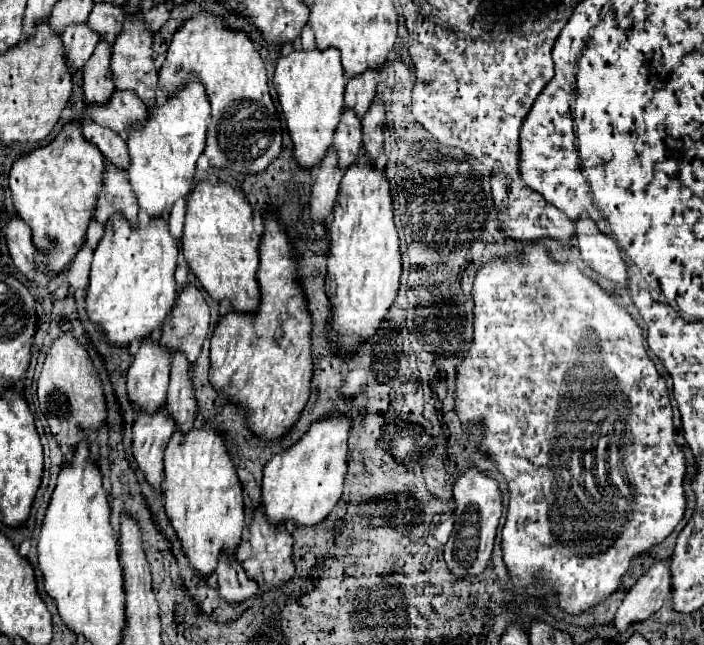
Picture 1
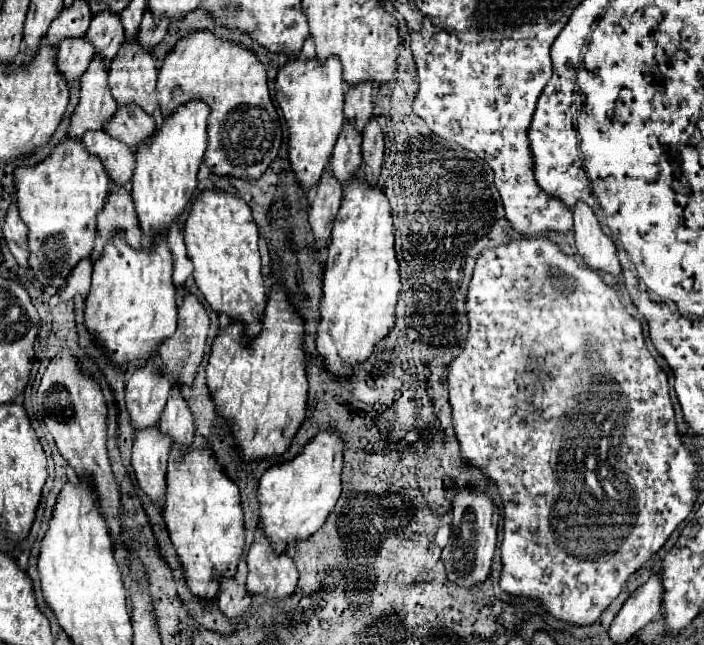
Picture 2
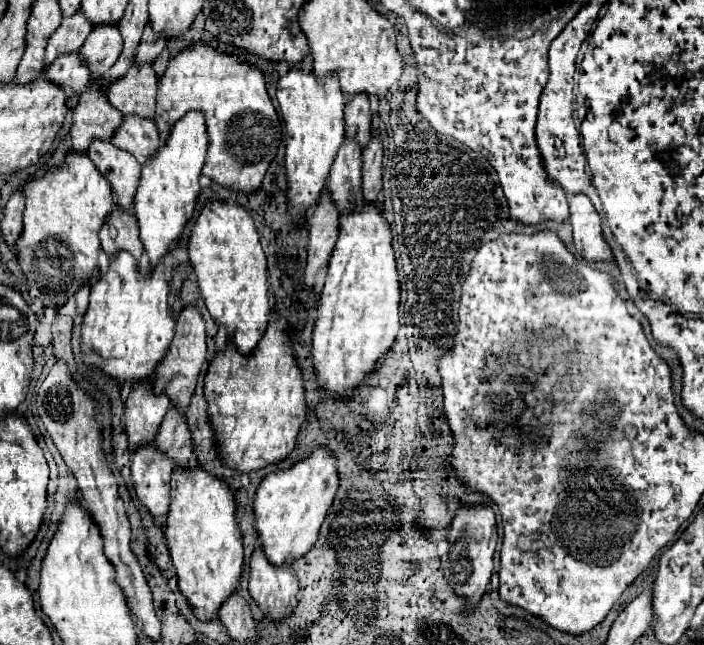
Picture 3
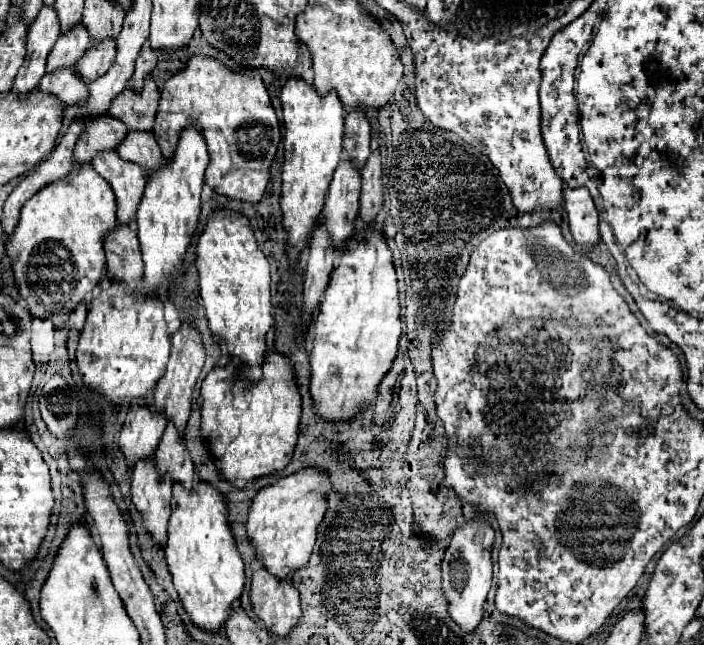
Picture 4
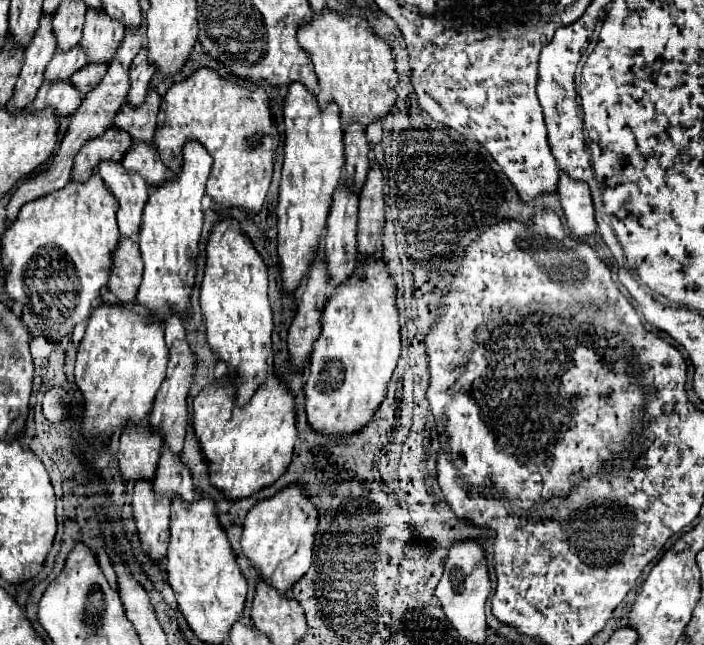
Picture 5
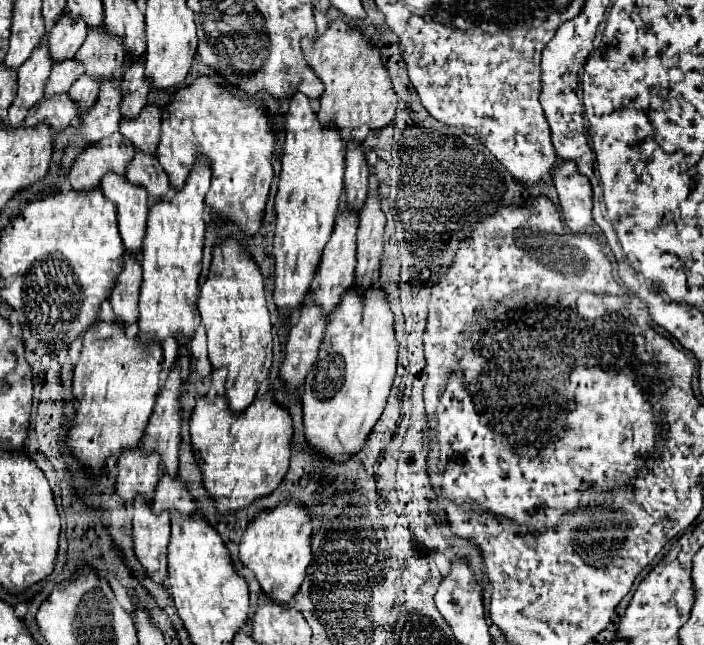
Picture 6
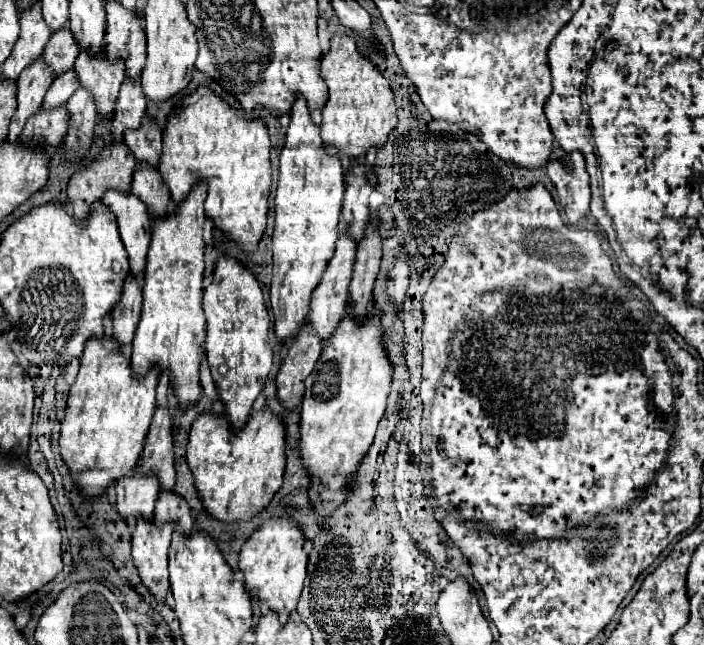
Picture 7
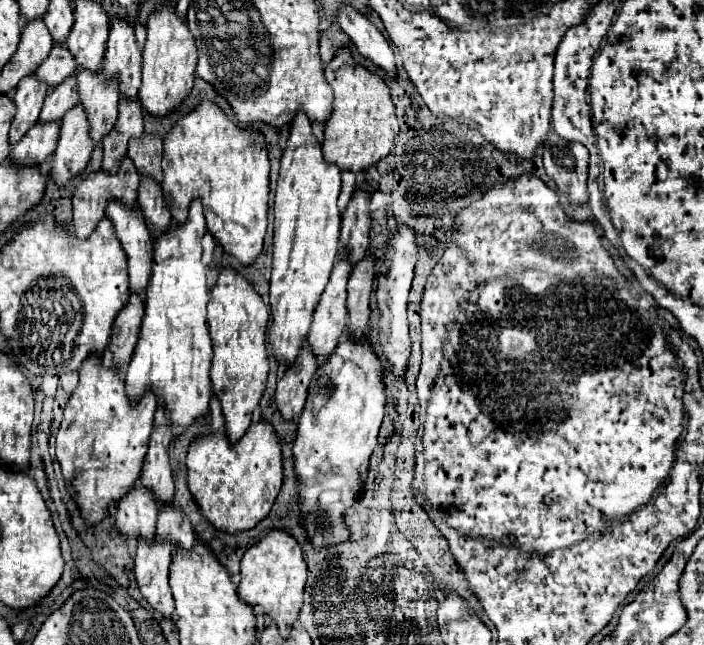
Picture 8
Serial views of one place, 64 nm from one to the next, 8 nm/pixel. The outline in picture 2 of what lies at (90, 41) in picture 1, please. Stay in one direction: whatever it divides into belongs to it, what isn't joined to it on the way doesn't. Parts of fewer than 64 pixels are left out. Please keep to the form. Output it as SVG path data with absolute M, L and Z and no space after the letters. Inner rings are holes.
M86 36L64 38L62 46L58 48L58 70L66 76L68 82L74 82L86 72L92 56L94 56L94 50L86 46Z

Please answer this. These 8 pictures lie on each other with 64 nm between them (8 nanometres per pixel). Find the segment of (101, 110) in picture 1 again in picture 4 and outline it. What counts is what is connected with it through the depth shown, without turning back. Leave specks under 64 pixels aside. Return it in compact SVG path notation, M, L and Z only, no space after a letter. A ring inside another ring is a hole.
M128 130L116 150L124 160L146 166L146 174L162 164L162 152L154 132L146 134L146 130Z

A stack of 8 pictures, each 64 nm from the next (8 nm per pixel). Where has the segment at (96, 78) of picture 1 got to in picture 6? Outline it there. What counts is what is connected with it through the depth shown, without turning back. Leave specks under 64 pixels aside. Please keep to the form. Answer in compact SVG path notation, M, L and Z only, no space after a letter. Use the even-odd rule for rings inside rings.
M120 134L104 138L78 154L70 170L70 186L74 190L88 190L90 186L100 184L108 170L124 174L124 168L132 156L134 146L130 146L130 142Z

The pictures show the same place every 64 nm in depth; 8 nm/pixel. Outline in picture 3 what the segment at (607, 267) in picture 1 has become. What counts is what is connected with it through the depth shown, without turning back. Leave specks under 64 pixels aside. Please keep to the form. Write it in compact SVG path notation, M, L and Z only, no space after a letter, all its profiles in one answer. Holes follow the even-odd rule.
M584 194L570 198L570 222L574 228L576 252L588 262L616 264L610 244L602 236L600 218Z

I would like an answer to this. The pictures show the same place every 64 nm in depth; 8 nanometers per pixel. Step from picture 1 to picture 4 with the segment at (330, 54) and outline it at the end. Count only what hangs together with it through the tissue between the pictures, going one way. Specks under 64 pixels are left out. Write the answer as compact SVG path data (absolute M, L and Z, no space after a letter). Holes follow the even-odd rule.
M288 78L286 84L280 90L280 102L284 112L284 170L282 170L282 214L284 214L284 226L288 230L288 254L296 256L306 248L306 240L310 236L310 230L314 228L314 222L320 218L320 212L324 208L328 184L334 172L334 166L340 160L342 154L342 136L344 136L344 110L338 102L338 94L330 90L330 94L320 96L314 86L310 86L302 78Z

